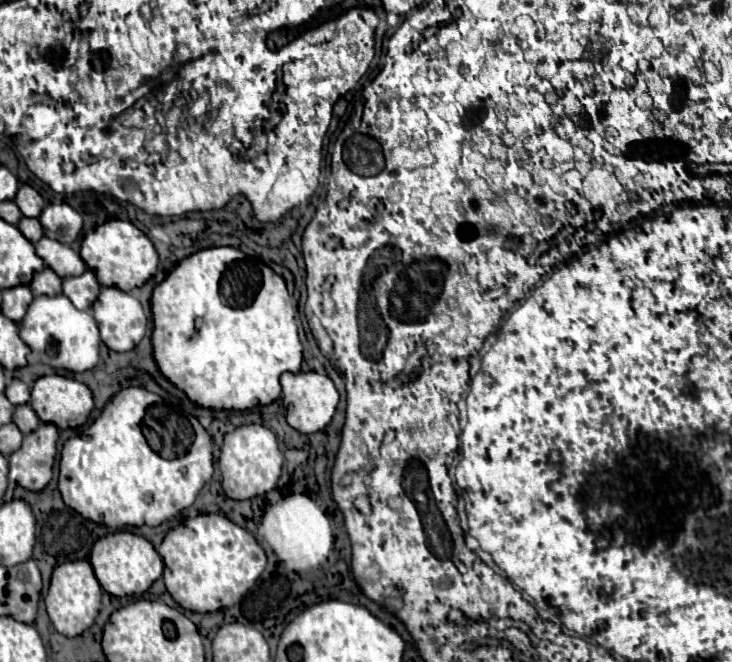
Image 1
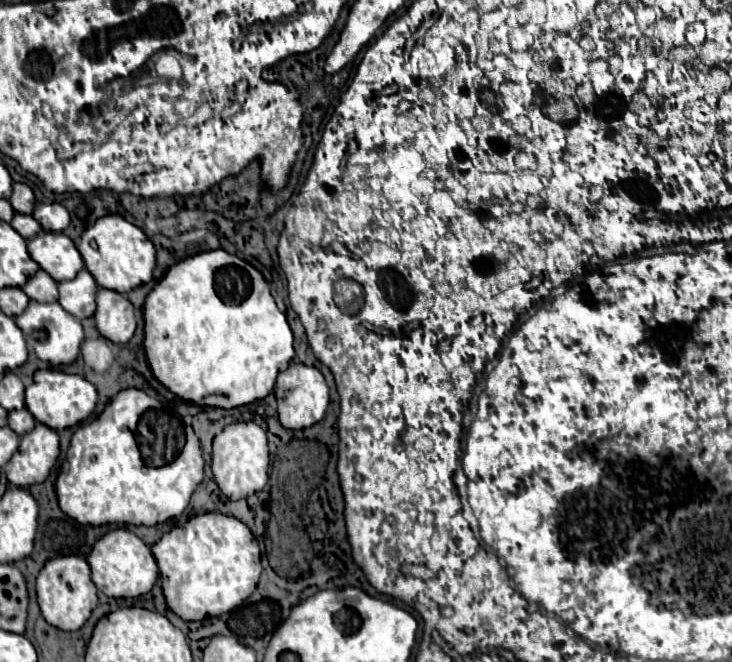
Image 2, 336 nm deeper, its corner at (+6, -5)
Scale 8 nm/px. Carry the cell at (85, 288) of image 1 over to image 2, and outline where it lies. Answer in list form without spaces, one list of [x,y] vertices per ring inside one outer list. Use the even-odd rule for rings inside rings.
[[[82,269],[72,281],[62,281],[58,283],[60,287],[60,299],[58,303],[76,319],[86,319],[92,317],[96,311],[96,301],[94,295],[98,291],[98,285],[94,277]]]

